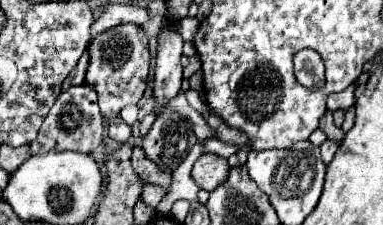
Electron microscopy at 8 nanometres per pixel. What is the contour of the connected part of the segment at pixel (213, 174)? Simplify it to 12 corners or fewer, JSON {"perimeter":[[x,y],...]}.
{"perimeter":[[215,153],[201,155],[193,181],[205,189],[221,185],[229,173],[227,159]]}

